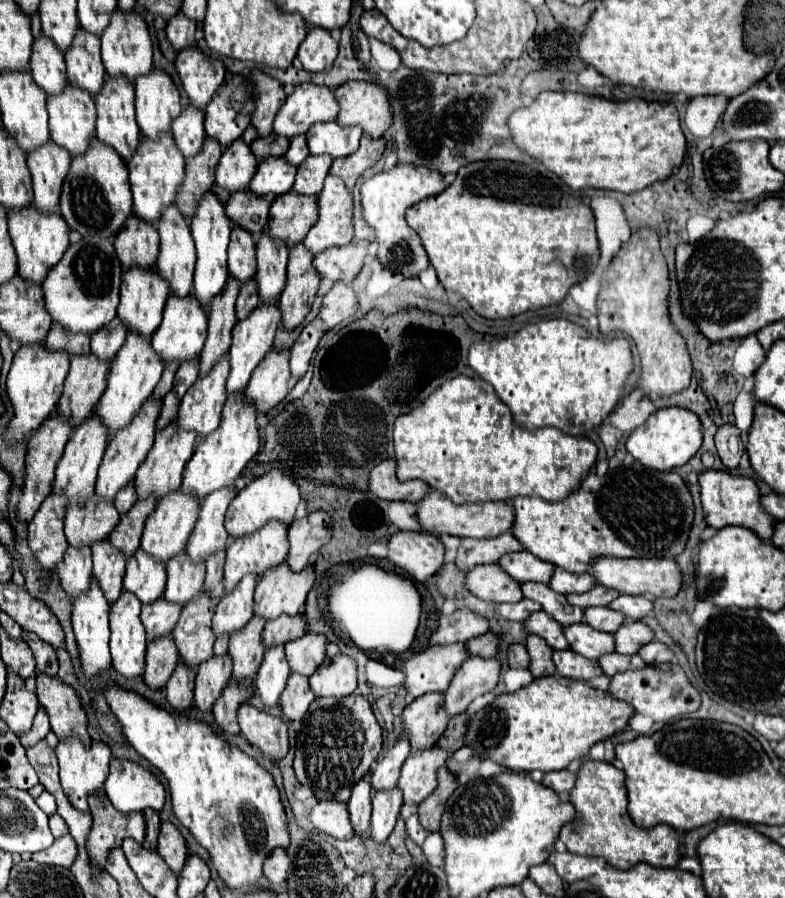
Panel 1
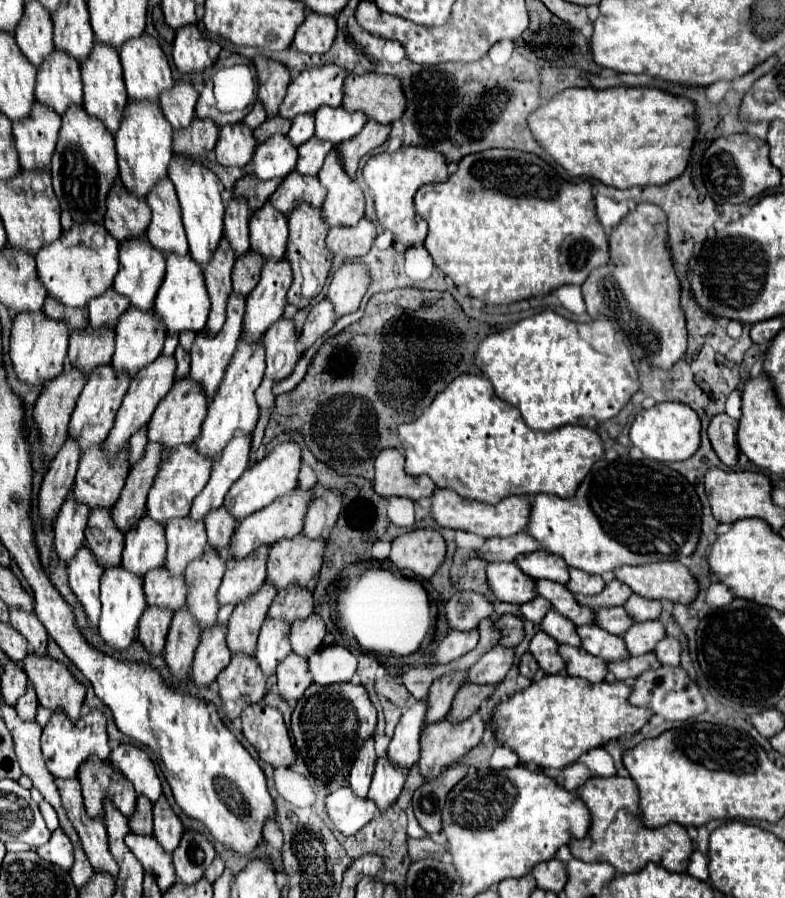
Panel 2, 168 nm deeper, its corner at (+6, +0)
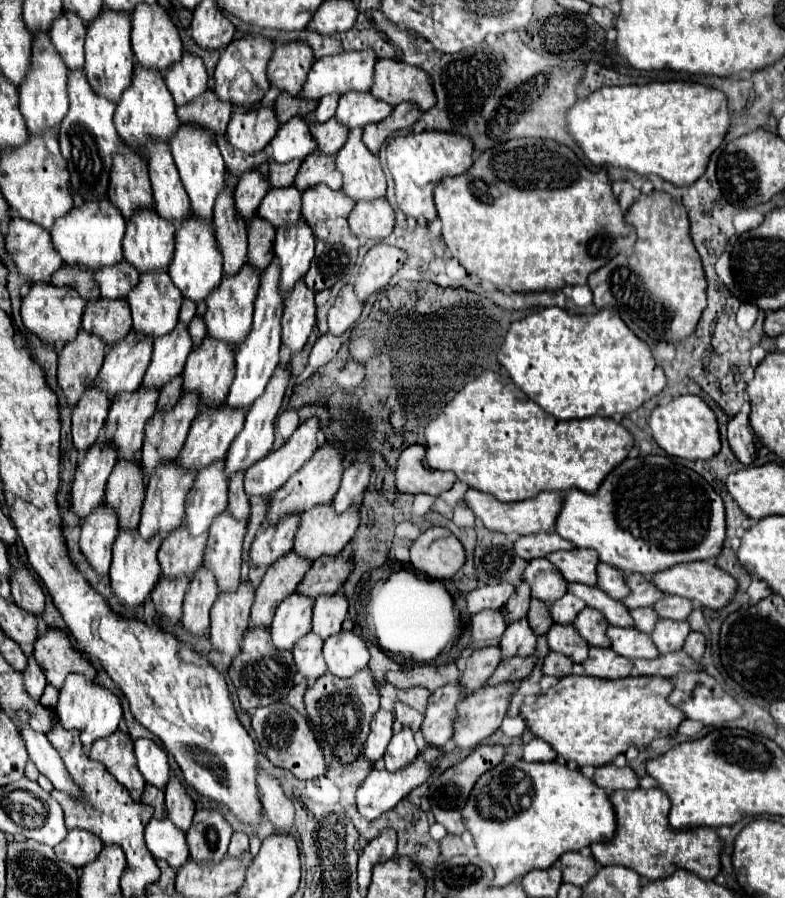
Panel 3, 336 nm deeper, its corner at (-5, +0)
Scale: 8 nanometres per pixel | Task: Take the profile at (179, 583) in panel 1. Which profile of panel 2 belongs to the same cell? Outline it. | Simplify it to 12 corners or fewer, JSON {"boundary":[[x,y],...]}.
{"boundary":[[191,520],[167,524],[167,560],[171,576],[203,556],[203,524]]}

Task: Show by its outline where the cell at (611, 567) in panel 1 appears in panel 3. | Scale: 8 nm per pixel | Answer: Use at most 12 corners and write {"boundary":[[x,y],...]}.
{"boundary":[[714,562],[676,564],[652,582],[666,594],[720,610],[736,578]]}

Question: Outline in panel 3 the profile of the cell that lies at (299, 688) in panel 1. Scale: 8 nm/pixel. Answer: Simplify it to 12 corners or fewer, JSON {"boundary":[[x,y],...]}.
{"boundary":[[308,632],[292,650],[308,682],[326,672],[324,640]]}

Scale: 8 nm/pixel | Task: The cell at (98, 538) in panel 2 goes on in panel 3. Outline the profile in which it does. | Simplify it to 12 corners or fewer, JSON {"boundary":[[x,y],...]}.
{"boundary":[[118,460],[104,502],[136,528],[144,502],[138,460]]}

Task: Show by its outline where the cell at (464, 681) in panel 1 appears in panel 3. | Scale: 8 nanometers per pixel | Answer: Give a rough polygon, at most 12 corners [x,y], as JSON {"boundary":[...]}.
{"boundary":[[528,618],[510,622],[502,634],[502,656],[532,654],[536,634]]}

